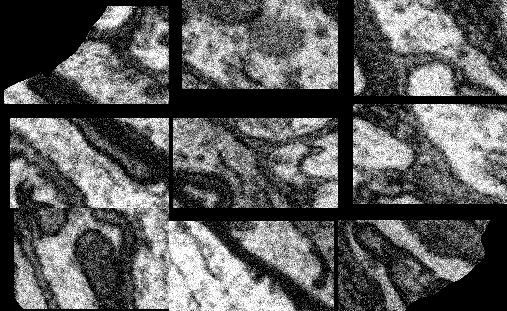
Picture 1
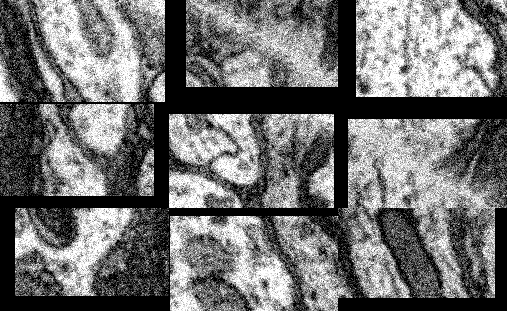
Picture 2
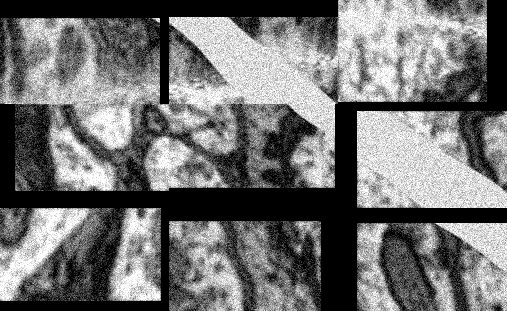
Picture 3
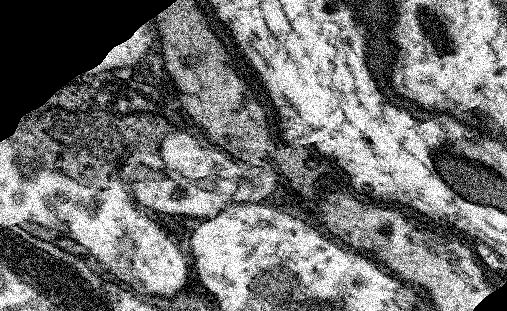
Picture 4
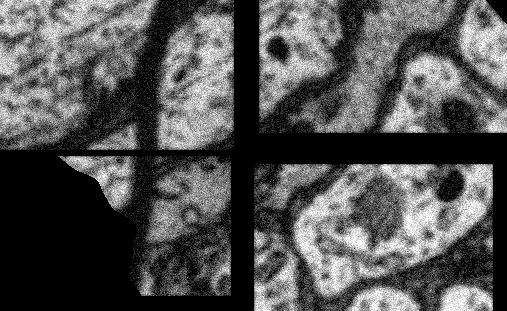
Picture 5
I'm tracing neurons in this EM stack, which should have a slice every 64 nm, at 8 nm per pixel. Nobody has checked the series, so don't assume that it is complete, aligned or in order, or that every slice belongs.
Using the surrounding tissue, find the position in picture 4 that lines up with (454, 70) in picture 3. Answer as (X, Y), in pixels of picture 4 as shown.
(381, 24)

